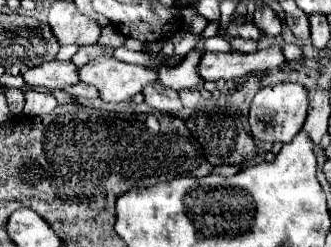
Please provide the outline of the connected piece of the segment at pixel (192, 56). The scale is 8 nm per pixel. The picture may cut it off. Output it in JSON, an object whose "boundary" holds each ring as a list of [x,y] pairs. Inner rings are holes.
{"boundary":[[[190,51],[180,65],[176,65],[172,69],[168,69],[168,67],[160,69],[158,77],[160,77],[162,85],[170,87],[170,89],[176,89],[176,91],[194,89],[194,87],[200,89],[202,87],[202,79],[196,73],[196,65],[200,61],[200,55],[202,53],[198,53],[198,51]]]}

